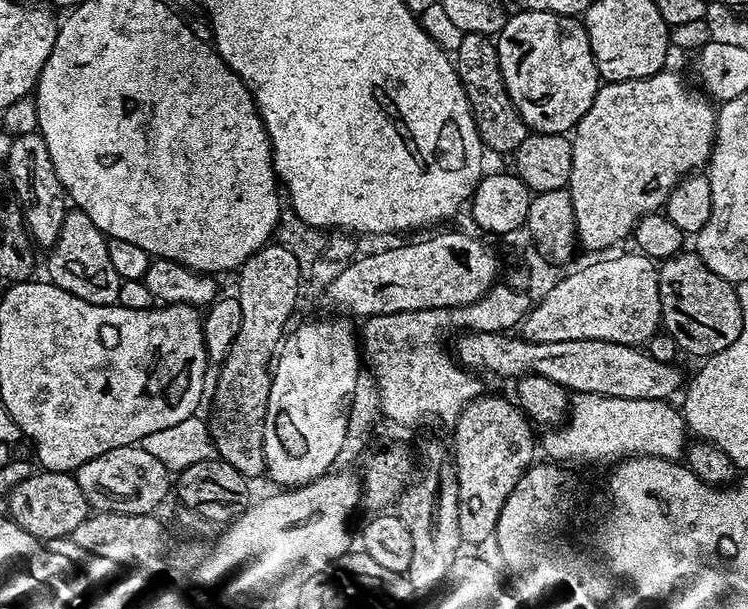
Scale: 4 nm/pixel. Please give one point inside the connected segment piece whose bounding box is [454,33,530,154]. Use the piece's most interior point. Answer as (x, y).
(501, 128)

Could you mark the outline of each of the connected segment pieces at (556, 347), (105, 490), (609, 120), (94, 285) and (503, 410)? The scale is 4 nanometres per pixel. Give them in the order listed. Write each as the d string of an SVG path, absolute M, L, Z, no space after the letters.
M465 331L456 340L456 353L454 352L455 359L459 361L461 365L471 366L473 369L481 368L484 372L493 372L496 376L512 376L511 378L519 378L526 375L541 375L542 378L548 378L551 382L556 382L558 385L566 388L569 393L575 394L578 392L589 392L590 394L602 394L603 396L609 396L610 398L630 398L631 400L663 400L667 401L668 396L672 396L681 391L682 380L680 384L680 372L676 369L675 363L668 363L666 361L658 361L656 358L649 356L647 351L641 350L639 347L630 344L619 344L618 342L606 342L605 340L571 340L570 342L542 342L536 343L534 340L526 340L523 338L517 338L517 340L511 340L511 335L502 332L470 332Z
M129 446L106 450L106 454L98 454L98 458L90 458L81 468L77 468L75 478L86 496L89 509L97 512L117 512L118 514L155 513L156 507L170 496L170 473L166 466L153 455L148 454L141 446Z
M661 70L655 72L652 76L638 78L637 80L614 80L601 83L600 89L596 92L594 102L590 110L577 122L574 135L571 137L572 153L574 154L574 166L570 170L567 190L574 206L574 222L576 223L576 239L579 247L589 248L592 254L600 254L603 248L612 248L615 244L620 244L624 239L631 237L636 230L636 224L644 216L650 216L659 213L667 205L670 194L685 176L703 169L710 157L712 157L712 146L716 140L716 114L717 109L713 101L701 91L688 88L688 84L676 72Z
M65 211L62 230L53 242L48 256L48 276L55 287L69 292L91 304L115 304L119 298L120 275L114 271L108 249L109 237L85 212Z
M487 394L476 396L463 408L462 414L452 425L458 523L461 538L467 545L491 541L495 537L506 498L514 492L522 474L535 463L534 456L536 452L538 454L533 423L515 401L509 400Z

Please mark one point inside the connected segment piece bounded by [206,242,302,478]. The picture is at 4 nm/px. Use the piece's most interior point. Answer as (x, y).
(269, 285)

